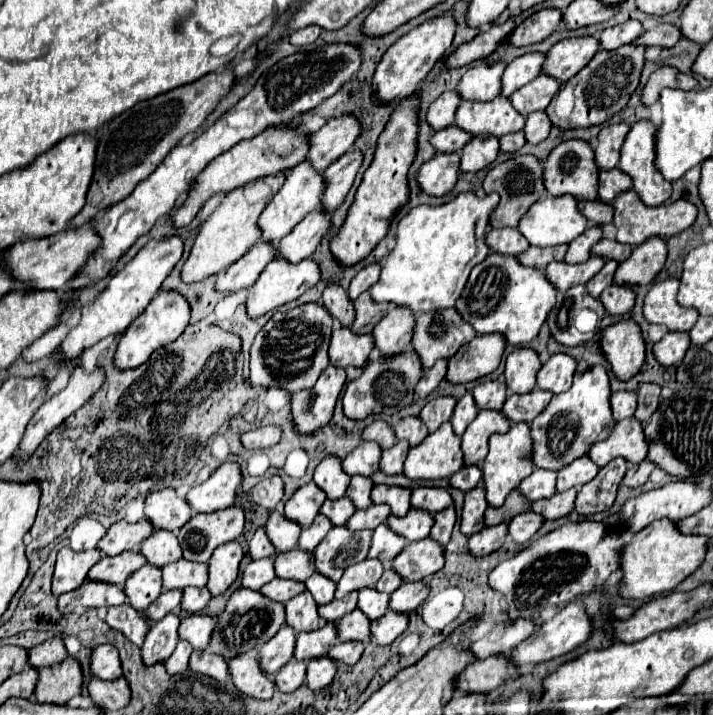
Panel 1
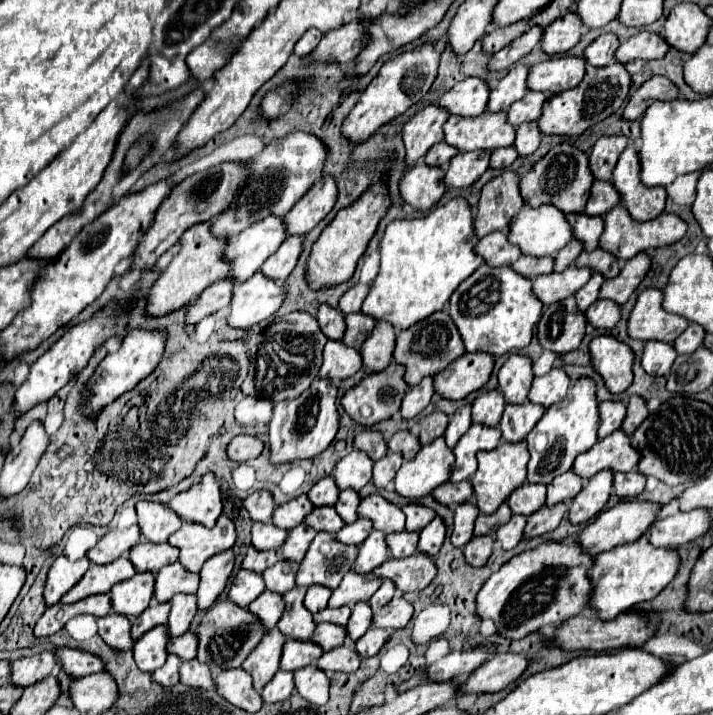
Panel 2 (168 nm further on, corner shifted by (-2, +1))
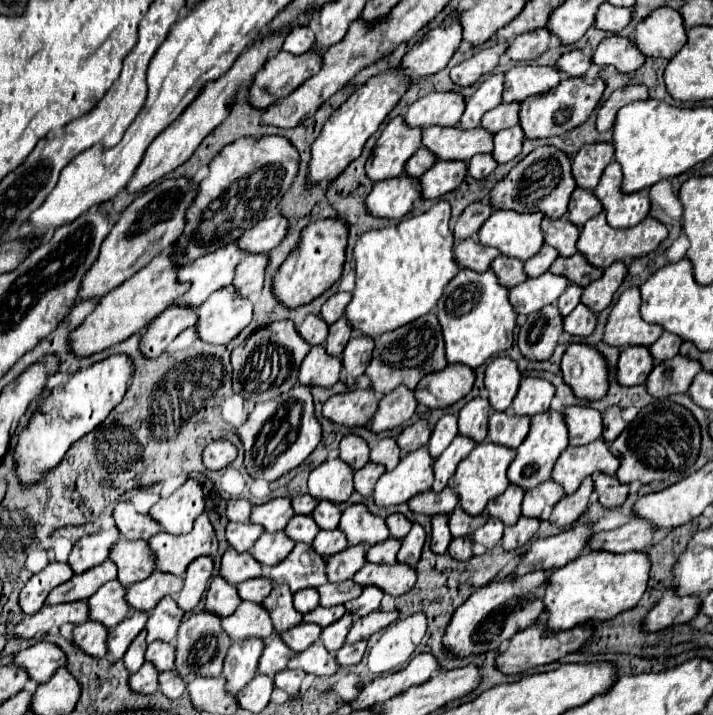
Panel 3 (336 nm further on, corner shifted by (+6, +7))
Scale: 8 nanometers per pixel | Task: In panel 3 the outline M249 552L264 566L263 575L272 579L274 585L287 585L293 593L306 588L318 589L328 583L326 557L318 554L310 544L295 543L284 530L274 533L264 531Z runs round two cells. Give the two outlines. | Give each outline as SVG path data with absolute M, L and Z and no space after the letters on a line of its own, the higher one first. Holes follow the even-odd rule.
M284 530L270 533L265 532L256 540L249 552L254 555L260 565L272 567L285 560L295 546L294 540L286 536Z
M295 543L295 546L285 560L272 567L264 567L263 575L274 581L274 585L287 585L293 593L306 588L318 589L328 583L327 559L318 554L310 544Z

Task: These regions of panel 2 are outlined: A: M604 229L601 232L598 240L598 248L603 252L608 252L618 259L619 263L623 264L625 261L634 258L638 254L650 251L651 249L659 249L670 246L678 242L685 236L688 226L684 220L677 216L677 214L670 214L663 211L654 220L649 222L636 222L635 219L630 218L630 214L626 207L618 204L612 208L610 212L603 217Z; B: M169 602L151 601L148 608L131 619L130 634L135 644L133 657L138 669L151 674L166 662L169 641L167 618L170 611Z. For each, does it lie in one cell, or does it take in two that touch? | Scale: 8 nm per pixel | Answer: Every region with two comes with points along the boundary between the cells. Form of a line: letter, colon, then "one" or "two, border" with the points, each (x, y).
A: one
B: two, border (166, 625), (156, 625), (143, 633), (135, 641)

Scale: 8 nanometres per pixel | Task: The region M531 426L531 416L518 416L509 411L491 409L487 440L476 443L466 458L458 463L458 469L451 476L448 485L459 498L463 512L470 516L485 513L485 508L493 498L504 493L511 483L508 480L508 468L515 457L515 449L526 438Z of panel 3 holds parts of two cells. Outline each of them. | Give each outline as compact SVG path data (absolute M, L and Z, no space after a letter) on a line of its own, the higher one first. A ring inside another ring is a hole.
M491 409L487 440L507 448L518 449L531 426L531 416L518 416L509 411Z
M489 440L476 443L476 447L468 453L468 456L458 463L458 469L448 482L450 488L453 488L457 493L463 512L470 514L470 516L483 514L489 502L506 491L511 483L508 480L508 468L514 457L515 449L513 448L494 444Z

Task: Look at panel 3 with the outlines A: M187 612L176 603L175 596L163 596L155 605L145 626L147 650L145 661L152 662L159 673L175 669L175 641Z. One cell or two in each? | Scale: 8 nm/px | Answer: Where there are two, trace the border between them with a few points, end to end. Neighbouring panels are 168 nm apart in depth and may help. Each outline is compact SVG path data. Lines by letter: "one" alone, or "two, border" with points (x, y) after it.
A: two, border (147, 643), (156, 639), (174, 643)

